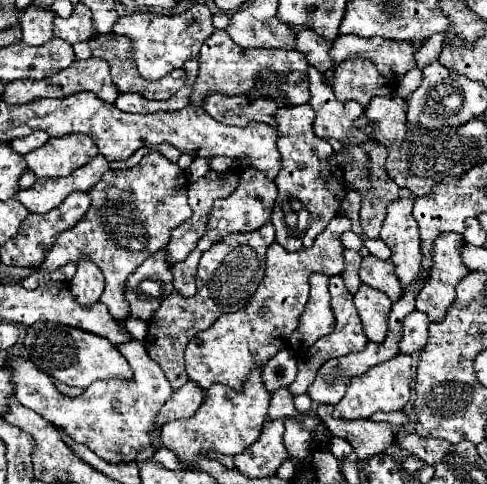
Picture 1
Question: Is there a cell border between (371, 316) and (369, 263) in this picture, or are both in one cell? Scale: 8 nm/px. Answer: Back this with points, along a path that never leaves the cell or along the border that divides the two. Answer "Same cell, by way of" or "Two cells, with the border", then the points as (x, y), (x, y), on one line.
Two cells, with the border (363, 284), (369, 285), (370, 287), (377, 289), (378, 291), (382, 291), (382, 293), (385, 293), (393, 302)

